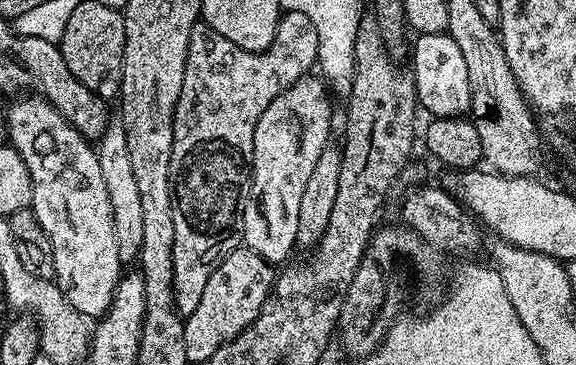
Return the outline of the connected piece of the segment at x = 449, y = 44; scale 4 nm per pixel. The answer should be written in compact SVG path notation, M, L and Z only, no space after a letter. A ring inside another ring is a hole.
M446 32L441 34L416 35L410 53L409 71L415 80L415 99L418 107L428 112L428 117L466 117L471 110L469 70L457 42ZM415 52L415 53L414 53Z

